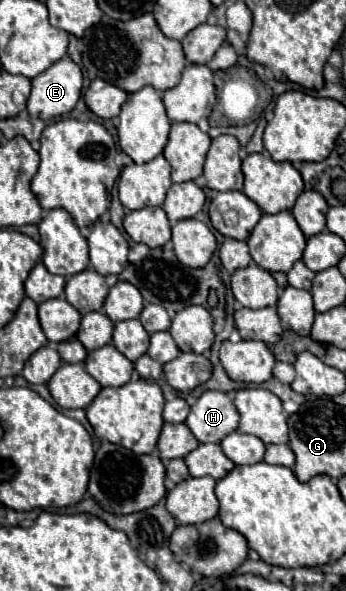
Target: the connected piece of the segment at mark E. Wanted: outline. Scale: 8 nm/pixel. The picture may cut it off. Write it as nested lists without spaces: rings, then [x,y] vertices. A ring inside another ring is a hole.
[[[61,58],[43,74],[35,76],[31,84],[33,90],[27,100],[29,116],[51,120],[75,108],[77,100],[81,98],[83,74],[71,58]]]

